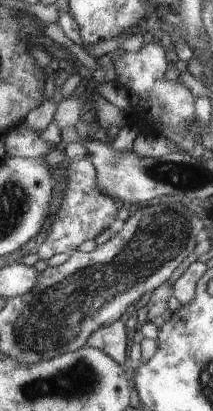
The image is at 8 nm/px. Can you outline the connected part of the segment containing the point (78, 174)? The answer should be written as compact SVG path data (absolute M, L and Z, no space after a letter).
M88 159L73 160L66 163L66 187L62 191L62 201L56 208L52 207L49 223L47 224L48 236L44 242L33 248L39 259L47 262L56 253L71 252L88 239L98 237L108 225L116 220L116 213L120 204L109 195L100 193L96 183L96 168Z

